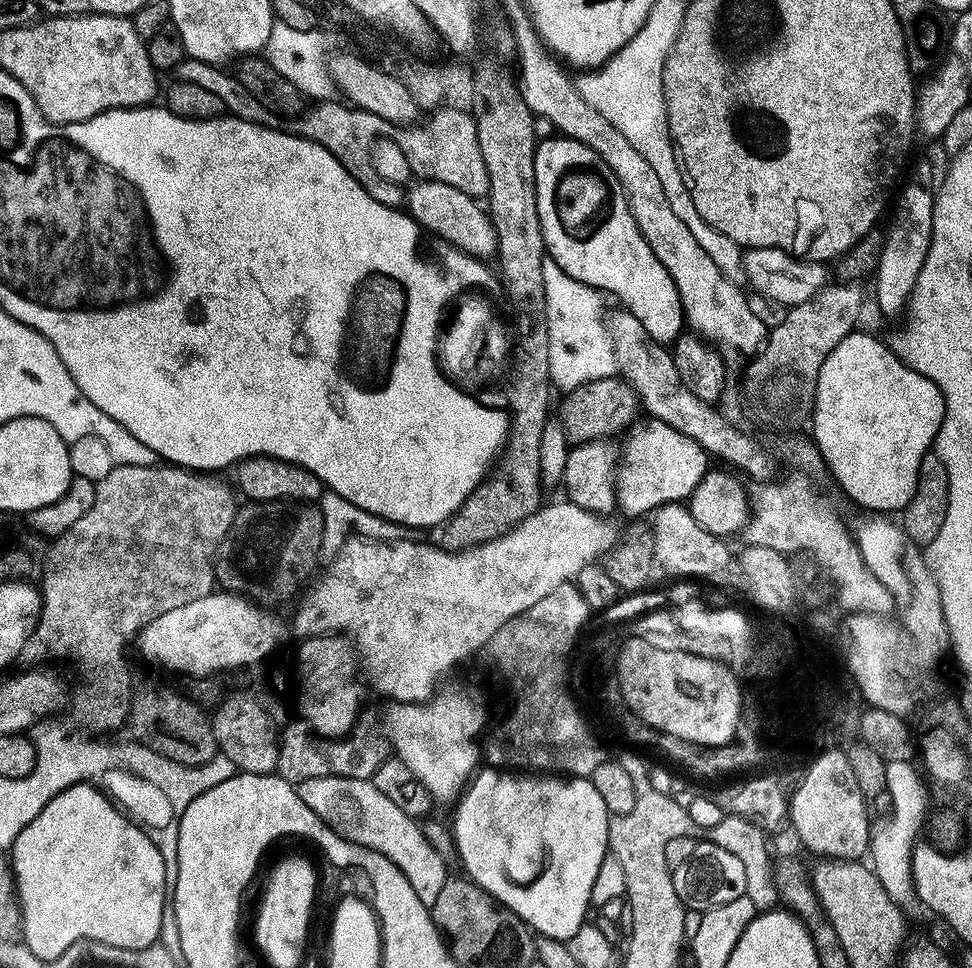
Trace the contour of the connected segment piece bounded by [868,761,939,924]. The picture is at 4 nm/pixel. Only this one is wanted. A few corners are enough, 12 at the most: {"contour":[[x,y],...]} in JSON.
{"contour":[[911,761],[887,762],[890,816],[869,829],[872,871],[911,923],[939,916],[921,902],[912,851],[927,783]]}

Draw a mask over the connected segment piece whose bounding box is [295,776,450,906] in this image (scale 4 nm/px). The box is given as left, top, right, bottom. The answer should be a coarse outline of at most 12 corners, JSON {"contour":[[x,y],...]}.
{"contour":[[371,780],[295,785],[325,829],[382,854],[431,906],[449,865]]}

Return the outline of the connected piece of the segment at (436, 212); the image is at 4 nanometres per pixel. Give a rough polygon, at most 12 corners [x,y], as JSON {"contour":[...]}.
{"contour":[[446,182],[407,189],[424,231],[477,258],[497,251],[477,197]]}

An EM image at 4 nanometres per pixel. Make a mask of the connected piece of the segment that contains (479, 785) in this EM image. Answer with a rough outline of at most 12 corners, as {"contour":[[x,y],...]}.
{"contour":[[484,766],[463,875],[533,933],[586,923],[610,814],[591,779]]}

